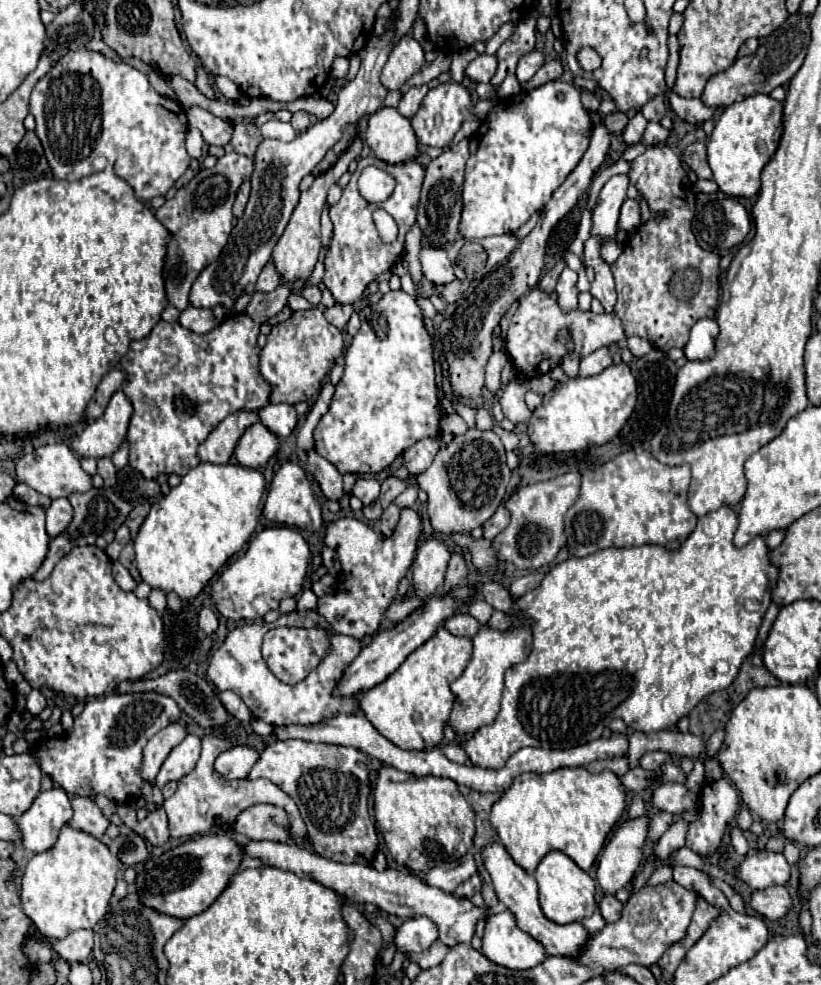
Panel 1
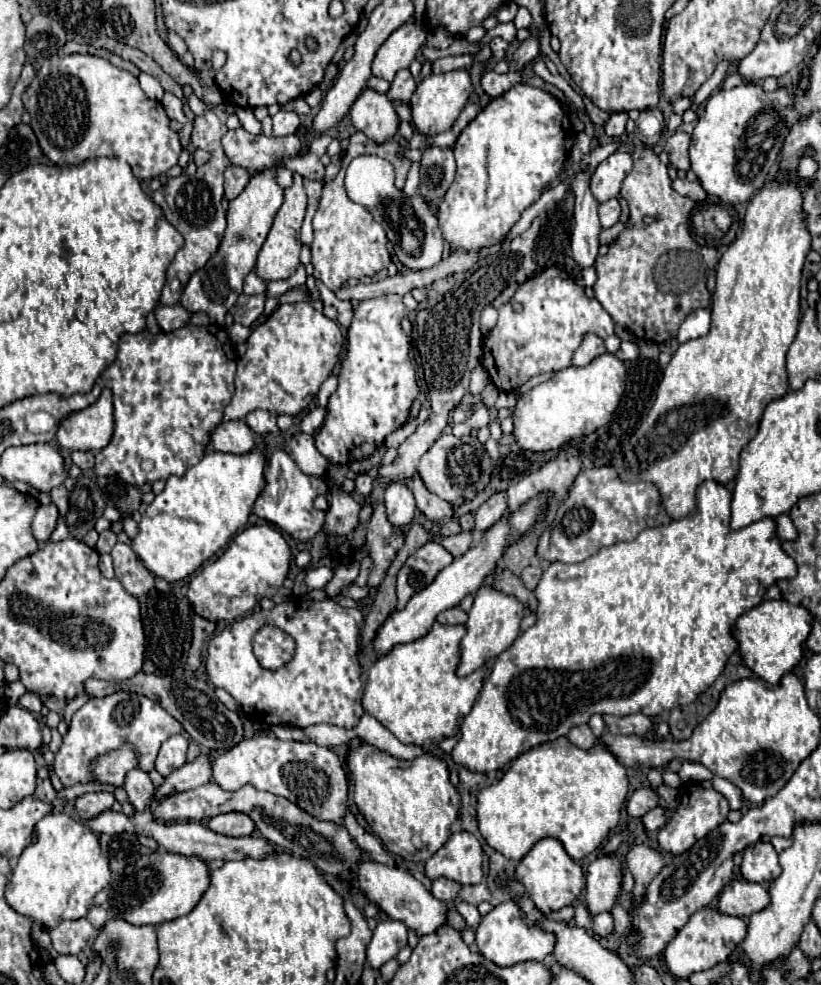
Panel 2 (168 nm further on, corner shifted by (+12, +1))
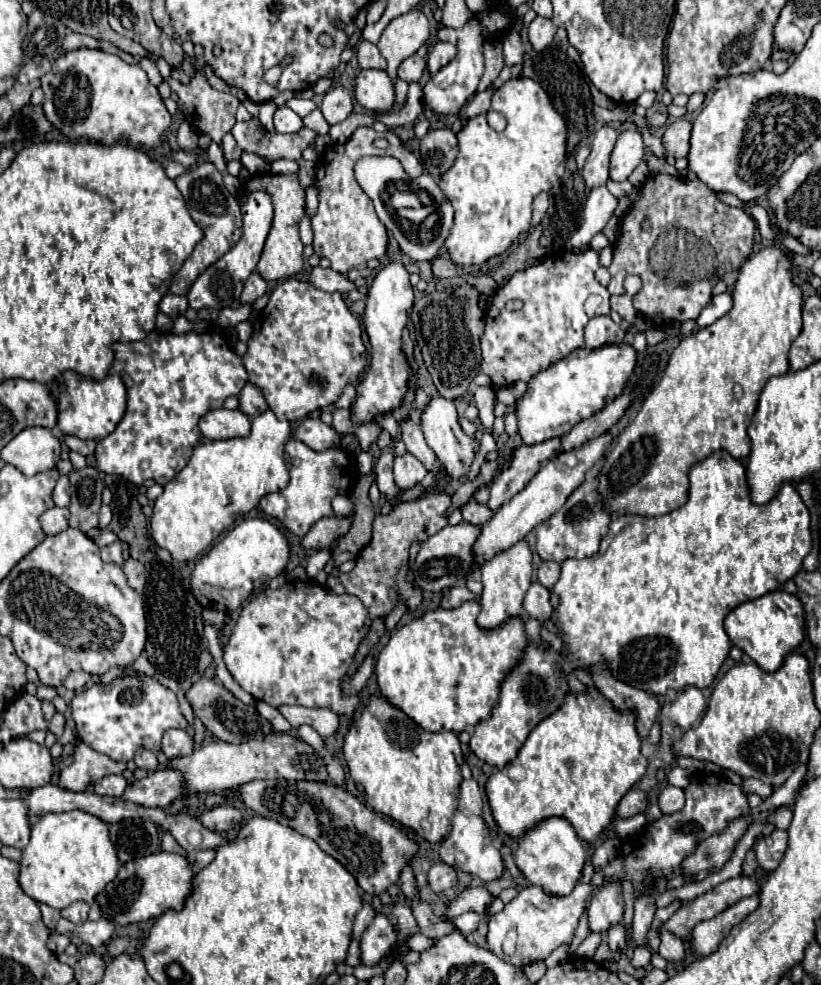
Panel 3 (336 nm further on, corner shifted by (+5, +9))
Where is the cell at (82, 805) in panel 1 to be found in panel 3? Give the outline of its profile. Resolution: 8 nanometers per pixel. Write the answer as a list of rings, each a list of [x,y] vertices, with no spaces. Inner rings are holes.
[[[108,775],[102,777],[100,781],[94,783],[94,793],[98,795],[112,795],[112,797],[120,797],[126,789],[126,779],[122,775]]]

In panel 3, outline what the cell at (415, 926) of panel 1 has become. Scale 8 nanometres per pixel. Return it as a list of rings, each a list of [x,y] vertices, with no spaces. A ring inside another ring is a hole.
[[[378,913],[372,925],[364,931],[360,949],[362,949],[362,963],[364,965],[376,965],[398,941],[398,931],[396,927],[382,915]]]

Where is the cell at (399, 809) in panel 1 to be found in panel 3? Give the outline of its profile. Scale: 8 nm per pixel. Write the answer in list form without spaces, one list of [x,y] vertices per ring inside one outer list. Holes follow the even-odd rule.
[[[372,697],[360,709],[354,721],[354,729],[348,731],[344,737],[344,757],[348,761],[350,777],[362,789],[368,807],[412,829],[416,835],[430,843],[442,841],[450,835],[452,815],[458,805],[458,789],[462,783],[457,758],[464,758],[456,733],[428,733],[420,729],[412,719],[408,719],[400,709],[394,709],[384,697]]]

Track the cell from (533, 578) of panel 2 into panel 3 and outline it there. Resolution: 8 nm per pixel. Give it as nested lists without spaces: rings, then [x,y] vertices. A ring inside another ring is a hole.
[[[542,561],[540,567],[538,567],[538,581],[544,585],[544,587],[552,587],[556,583],[560,575],[560,563],[556,561]]]

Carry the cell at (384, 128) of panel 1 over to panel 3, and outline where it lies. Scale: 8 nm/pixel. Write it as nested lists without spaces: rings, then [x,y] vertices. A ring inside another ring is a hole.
[[[364,69],[356,77],[354,97],[362,109],[370,113],[386,113],[394,105],[394,83],[386,71]]]

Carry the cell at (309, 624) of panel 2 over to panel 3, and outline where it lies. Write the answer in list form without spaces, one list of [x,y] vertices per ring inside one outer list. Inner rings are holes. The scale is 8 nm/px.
[[[292,581],[280,589],[266,589],[254,595],[244,607],[232,629],[230,641],[224,647],[224,663],[234,681],[248,691],[256,701],[266,701],[272,707],[302,705],[328,707],[338,715],[352,717],[360,705],[362,695],[346,695],[342,677],[346,677],[354,653],[370,629],[370,615],[364,603],[354,595],[336,595],[314,581]]]

